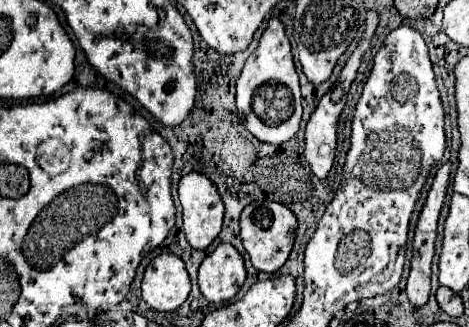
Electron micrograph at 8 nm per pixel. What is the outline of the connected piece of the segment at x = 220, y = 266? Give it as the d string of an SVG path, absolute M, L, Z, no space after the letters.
M220 243L198 269L198 287L210 303L232 299L244 285L244 279L244 259L230 243Z

